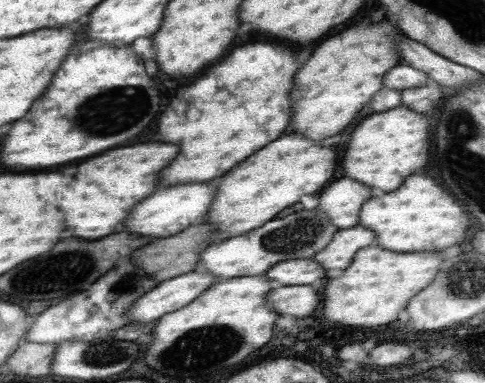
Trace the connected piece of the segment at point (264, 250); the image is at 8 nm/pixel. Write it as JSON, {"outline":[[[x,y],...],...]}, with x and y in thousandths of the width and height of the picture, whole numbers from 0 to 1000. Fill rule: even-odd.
{"outline":[[[652,546],[619,548],[610,559],[596,559],[584,569],[555,574],[548,585],[524,601],[507,603],[507,611],[480,616],[454,632],[437,632],[433,642],[425,645],[425,653],[412,661],[410,705],[437,713],[454,728],[548,715],[565,692],[596,674],[643,676],[654,658],[668,653],[676,642],[676,632],[685,627],[685,616],[697,603],[699,595],[676,569],[672,556],[662,556]]]}

